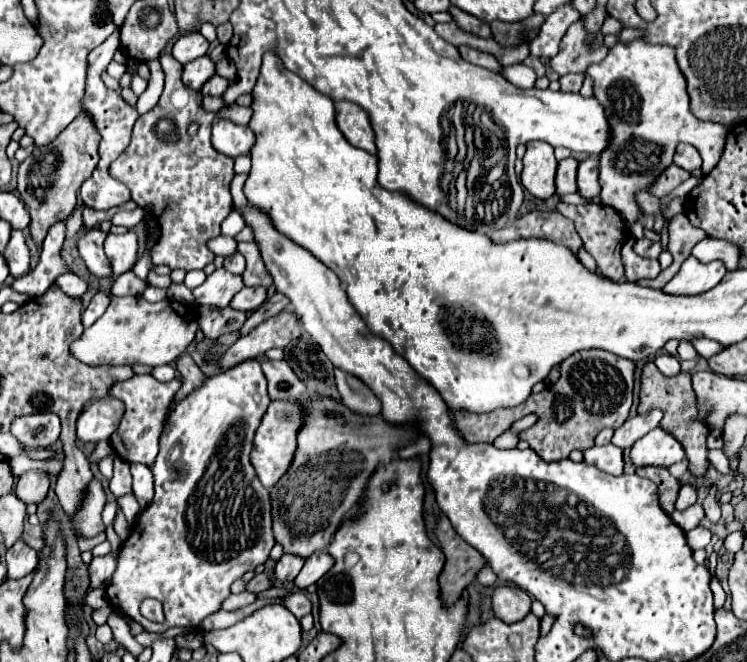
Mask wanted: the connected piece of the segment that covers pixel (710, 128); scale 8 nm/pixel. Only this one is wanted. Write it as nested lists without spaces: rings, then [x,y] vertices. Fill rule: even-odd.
[[[644,40],[616,42],[608,56],[588,66],[586,76],[594,80],[594,98],[608,110],[612,126],[612,146],[600,156],[600,198],[624,216],[628,224],[636,222],[640,210],[632,202],[636,190],[648,188],[654,176],[672,164],[672,154],[678,142],[694,146],[702,158],[702,172],[708,174],[718,164],[728,134],[726,126],[698,120],[690,112],[686,78],[678,68],[674,50],[664,44],[648,44]],[[654,162],[660,164],[654,164]]]

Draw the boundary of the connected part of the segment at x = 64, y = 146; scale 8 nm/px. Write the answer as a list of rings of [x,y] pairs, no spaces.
[[[80,114],[68,126],[68,130],[64,130],[64,134],[56,138],[56,142],[34,148],[34,152],[20,164],[18,192],[30,212],[30,232],[36,244],[42,244],[52,224],[66,220],[76,208],[78,190],[98,164],[98,142],[100,134],[92,126],[92,122],[88,122],[88,114]]]

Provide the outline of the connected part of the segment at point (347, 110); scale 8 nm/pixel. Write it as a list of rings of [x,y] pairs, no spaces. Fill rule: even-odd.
[[[334,102],[336,104],[336,124],[344,138],[356,146],[366,150],[368,154],[376,154],[374,134],[368,122],[368,114],[354,102]]]

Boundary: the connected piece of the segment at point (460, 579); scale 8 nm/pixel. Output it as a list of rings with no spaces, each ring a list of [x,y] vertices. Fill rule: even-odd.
[[[440,514],[438,518],[434,534],[446,556],[442,574],[438,578],[440,600],[444,606],[450,606],[458,602],[462,590],[472,580],[476,580],[476,572],[486,564],[486,558],[454,532],[450,520],[444,514]]]

